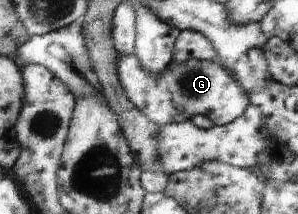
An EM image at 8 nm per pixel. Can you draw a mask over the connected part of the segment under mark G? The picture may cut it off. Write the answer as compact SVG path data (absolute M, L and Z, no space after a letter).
M122 54L119 56L117 67L120 69L121 86L124 91L128 89L128 99L136 99L136 107L140 107L144 115L156 119L156 123L162 126L186 122L194 117L194 111L196 116L208 117L214 126L223 126L240 118L244 114L244 109L251 105L249 95L244 93L242 85L225 70L224 66L217 63L190 58L183 62L172 61L162 71L149 72L141 66L140 60L134 54Z

